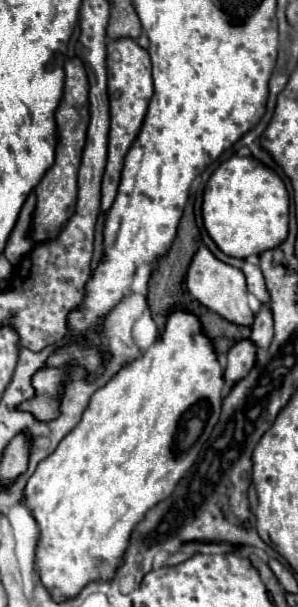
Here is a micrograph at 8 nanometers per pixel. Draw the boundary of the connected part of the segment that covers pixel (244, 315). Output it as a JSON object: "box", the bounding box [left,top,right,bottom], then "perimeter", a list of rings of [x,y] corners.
{"box":[186,245,254,327],"perimeter":[[[202,245],[190,267],[188,267],[188,275],[186,275],[186,285],[188,285],[188,291],[202,303],[206,305],[208,309],[220,313],[224,319],[236,323],[236,325],[246,325],[250,327],[254,323],[254,313],[250,311],[248,307],[248,289],[246,289],[246,281],[244,281],[244,273],[236,267],[230,267],[222,261],[218,261],[206,245]]]}

